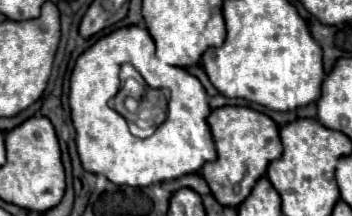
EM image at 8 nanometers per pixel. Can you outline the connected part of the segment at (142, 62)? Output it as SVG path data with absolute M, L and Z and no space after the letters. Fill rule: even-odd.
M142 25L114 29L112 33L100 37L92 47L88 47L78 57L72 71L68 99L82 167L90 173L104 175L116 185L146 187L152 183L182 177L184 173L198 173L206 161L216 159L214 139L210 125L206 123L210 105L202 83L182 67L160 63L154 53L154 41L148 29ZM122 63L132 63L132 67L150 87L166 87L172 91L168 117L148 139L130 135L126 119L108 107L108 99L112 99L120 87L118 71Z

